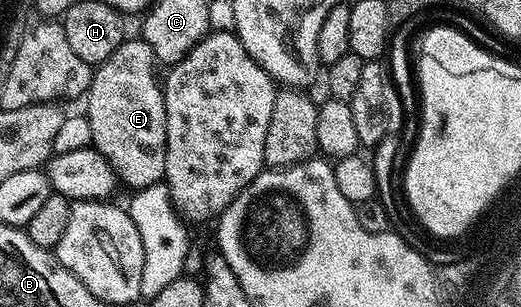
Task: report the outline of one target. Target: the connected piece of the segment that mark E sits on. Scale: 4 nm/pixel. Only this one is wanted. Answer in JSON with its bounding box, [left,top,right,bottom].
[85,37,167,189]

